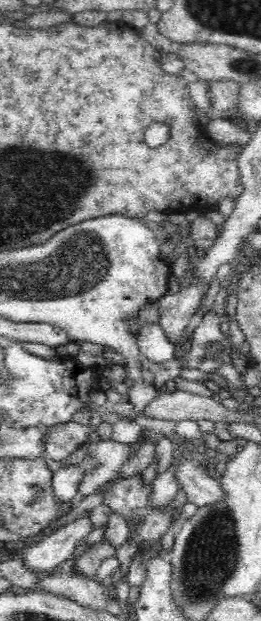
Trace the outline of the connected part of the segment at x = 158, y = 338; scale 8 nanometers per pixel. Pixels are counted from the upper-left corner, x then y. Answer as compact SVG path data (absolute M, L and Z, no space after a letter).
M158 323L142 325L134 332L141 355L156 363L164 363L174 359L176 347L168 342L168 338Z

